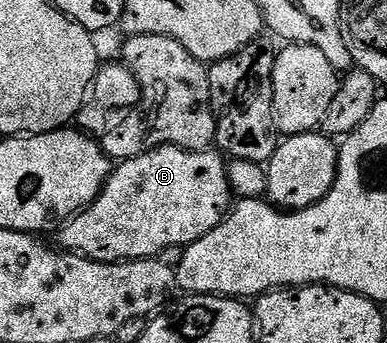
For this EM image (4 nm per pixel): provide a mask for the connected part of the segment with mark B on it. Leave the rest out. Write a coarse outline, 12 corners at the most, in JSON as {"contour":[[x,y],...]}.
{"contour":[[215,150],[124,160],[58,247],[155,258],[232,207]]}

